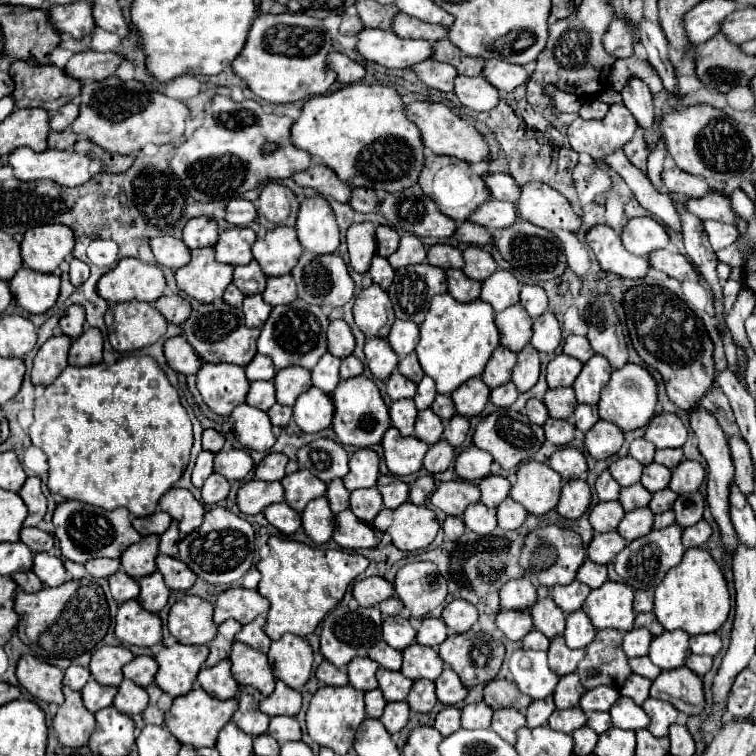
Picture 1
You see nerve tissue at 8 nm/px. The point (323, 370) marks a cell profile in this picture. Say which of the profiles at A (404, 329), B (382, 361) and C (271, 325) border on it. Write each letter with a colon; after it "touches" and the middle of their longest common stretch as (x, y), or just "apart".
A: apart
B: apart
C: touches (318, 360)

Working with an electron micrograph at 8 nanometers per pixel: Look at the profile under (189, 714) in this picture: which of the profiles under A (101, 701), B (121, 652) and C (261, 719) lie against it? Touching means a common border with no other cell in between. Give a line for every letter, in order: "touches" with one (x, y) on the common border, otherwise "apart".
A: apart
B: apart
C: touches (235, 710)

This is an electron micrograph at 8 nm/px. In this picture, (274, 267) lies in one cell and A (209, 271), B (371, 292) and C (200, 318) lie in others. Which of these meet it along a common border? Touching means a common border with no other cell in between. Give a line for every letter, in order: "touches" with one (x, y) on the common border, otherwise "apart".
A: apart
B: apart
C: apart

